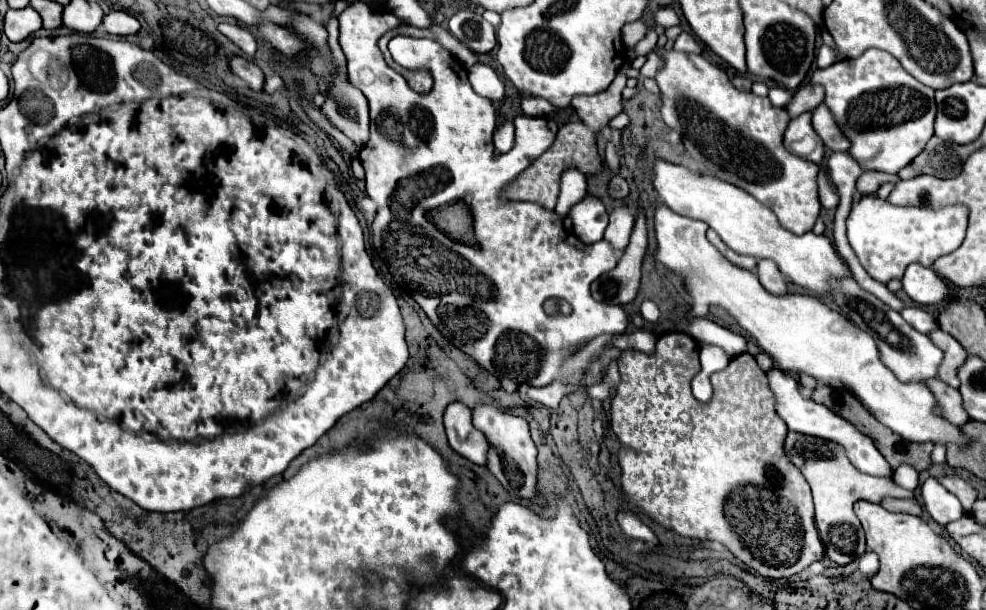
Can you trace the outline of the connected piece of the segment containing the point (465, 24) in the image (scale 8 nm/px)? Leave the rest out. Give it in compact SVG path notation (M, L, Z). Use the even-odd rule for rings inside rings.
M460 10L448 20L448 30L464 46L476 54L490 52L496 46L496 36L492 24L488 24L480 14L470 10Z

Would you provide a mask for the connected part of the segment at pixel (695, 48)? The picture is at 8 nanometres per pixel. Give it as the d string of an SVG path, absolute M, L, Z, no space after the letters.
M682 32L682 34L676 38L674 48L676 48L678 52L696 52L696 54L700 54L700 52L702 52L702 42L696 40L692 34Z

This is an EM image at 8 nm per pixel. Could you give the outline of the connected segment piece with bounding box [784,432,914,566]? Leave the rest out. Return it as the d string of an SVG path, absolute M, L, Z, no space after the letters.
M788 432L784 440L784 454L796 468L800 468L800 472L806 476L812 488L812 498L814 498L814 508L816 508L816 528L818 528L820 540L824 544L826 556L840 566L850 564L852 560L862 556L866 550L864 530L852 510L854 502L858 500L880 502L884 496L892 496L892 498L914 496L912 492L900 488L890 478L876 478L876 476L862 474L850 464L842 446L828 442L828 440L820 440L820 438L798 434L798 432Z

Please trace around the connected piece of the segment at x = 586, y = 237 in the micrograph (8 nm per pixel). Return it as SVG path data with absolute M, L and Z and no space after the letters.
M586 196L584 200L580 200L578 204L574 204L568 210L568 218L574 224L574 234L584 242L584 244L592 244L602 240L604 228L608 226L608 214L604 204L594 198L594 196Z

